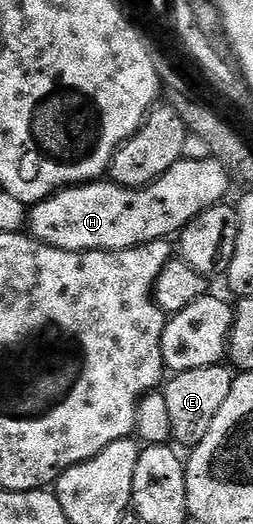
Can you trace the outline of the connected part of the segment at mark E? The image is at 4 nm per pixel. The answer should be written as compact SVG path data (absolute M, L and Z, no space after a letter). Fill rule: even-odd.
M213 363L204 365L204 369L173 372L165 380L161 394L168 405L170 438L179 448L193 449L200 445L200 441L204 441L208 428L212 426L212 420L216 418L216 413L220 413L220 405L224 405L228 393L232 393L235 378L235 372L229 366Z

